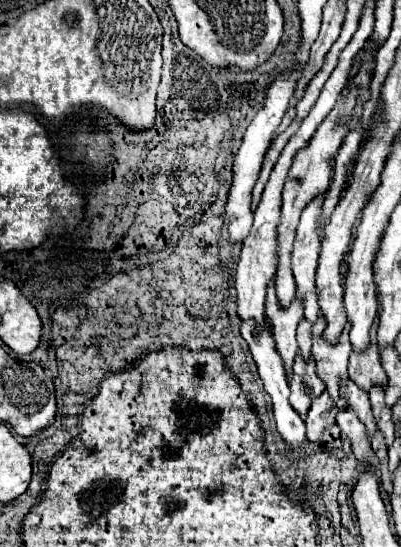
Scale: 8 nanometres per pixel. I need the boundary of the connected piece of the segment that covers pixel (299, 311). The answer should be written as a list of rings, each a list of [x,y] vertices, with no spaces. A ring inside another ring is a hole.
[[[275,278],[269,282],[267,286],[267,300],[265,300],[265,318],[271,322],[273,326],[273,336],[275,336],[275,344],[277,344],[277,352],[283,358],[285,370],[289,372],[289,368],[293,366],[293,358],[297,354],[297,340],[295,340],[295,330],[297,324],[303,318],[303,302],[299,296],[295,296],[291,300],[291,304],[287,308],[283,308],[277,300],[277,292],[275,292]]]

